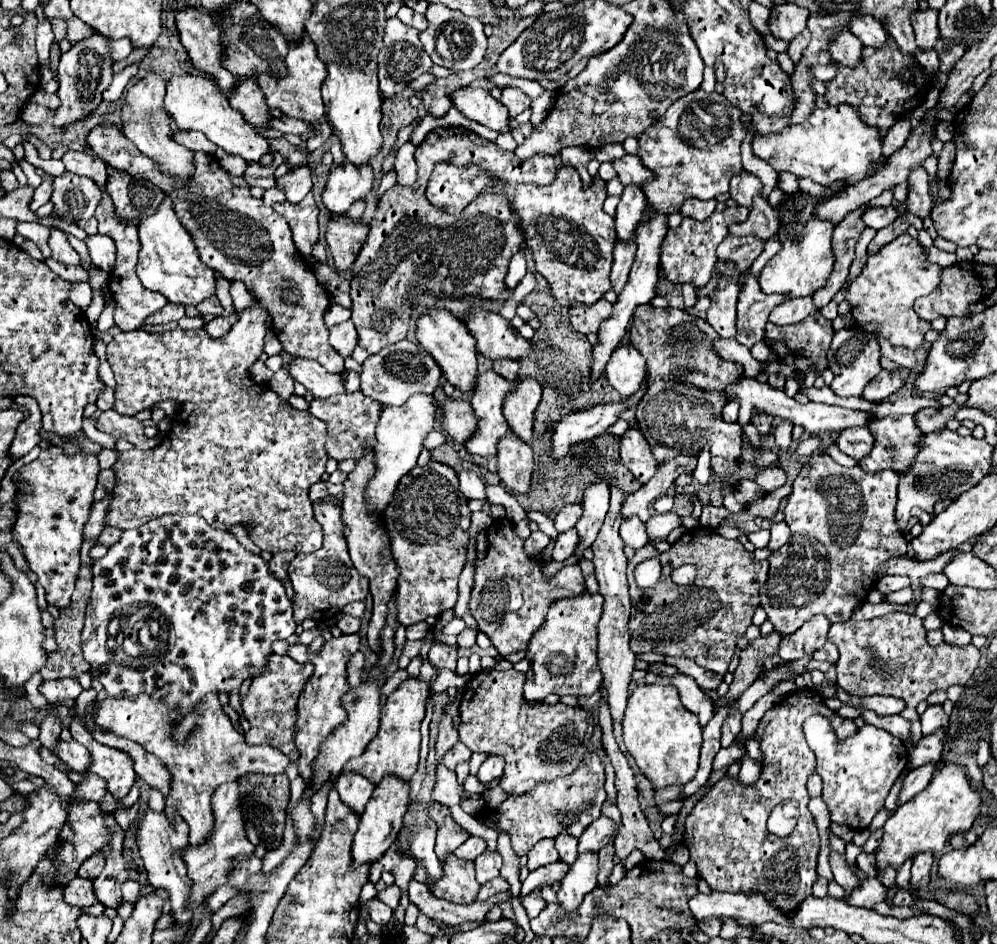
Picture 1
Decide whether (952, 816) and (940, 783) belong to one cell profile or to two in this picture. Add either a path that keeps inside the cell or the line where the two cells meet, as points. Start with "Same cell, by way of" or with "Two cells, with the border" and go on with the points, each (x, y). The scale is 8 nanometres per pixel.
Same cell, by way of (951, 811)

